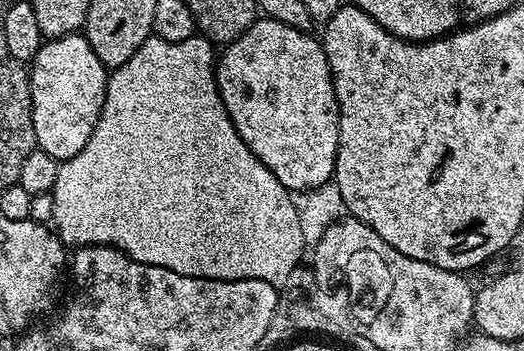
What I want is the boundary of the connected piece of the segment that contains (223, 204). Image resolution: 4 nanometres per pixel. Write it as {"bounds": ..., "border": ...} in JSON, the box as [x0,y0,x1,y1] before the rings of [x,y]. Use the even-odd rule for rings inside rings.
{"bounds":[53,36,303,284],"border":[[[195,36],[188,40],[169,42],[156,37],[148,37],[136,52],[124,64],[113,67],[106,80],[104,108],[100,112],[100,120],[96,120],[96,128],[92,136],[88,136],[88,144],[76,156],[65,159],[56,172],[56,184],[53,188],[54,216],[53,229],[67,247],[80,246],[114,246],[123,250],[132,260],[152,264],[160,268],[168,268],[172,272],[180,272],[193,278],[219,278],[220,280],[264,280],[281,284],[303,261],[300,225],[297,219],[297,208],[291,191],[286,189],[257,156],[244,144],[240,132],[232,124],[228,112],[218,95],[218,84],[214,81],[216,69],[216,50],[209,38]]]}

